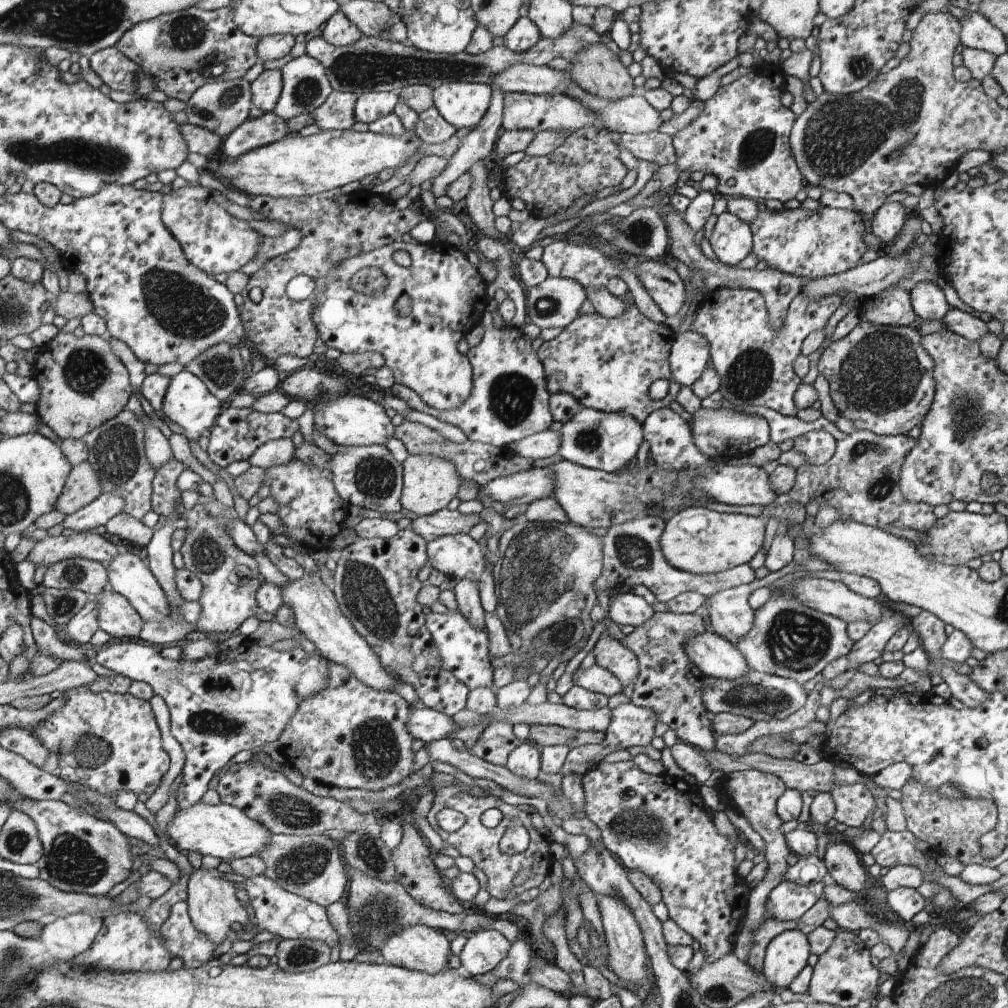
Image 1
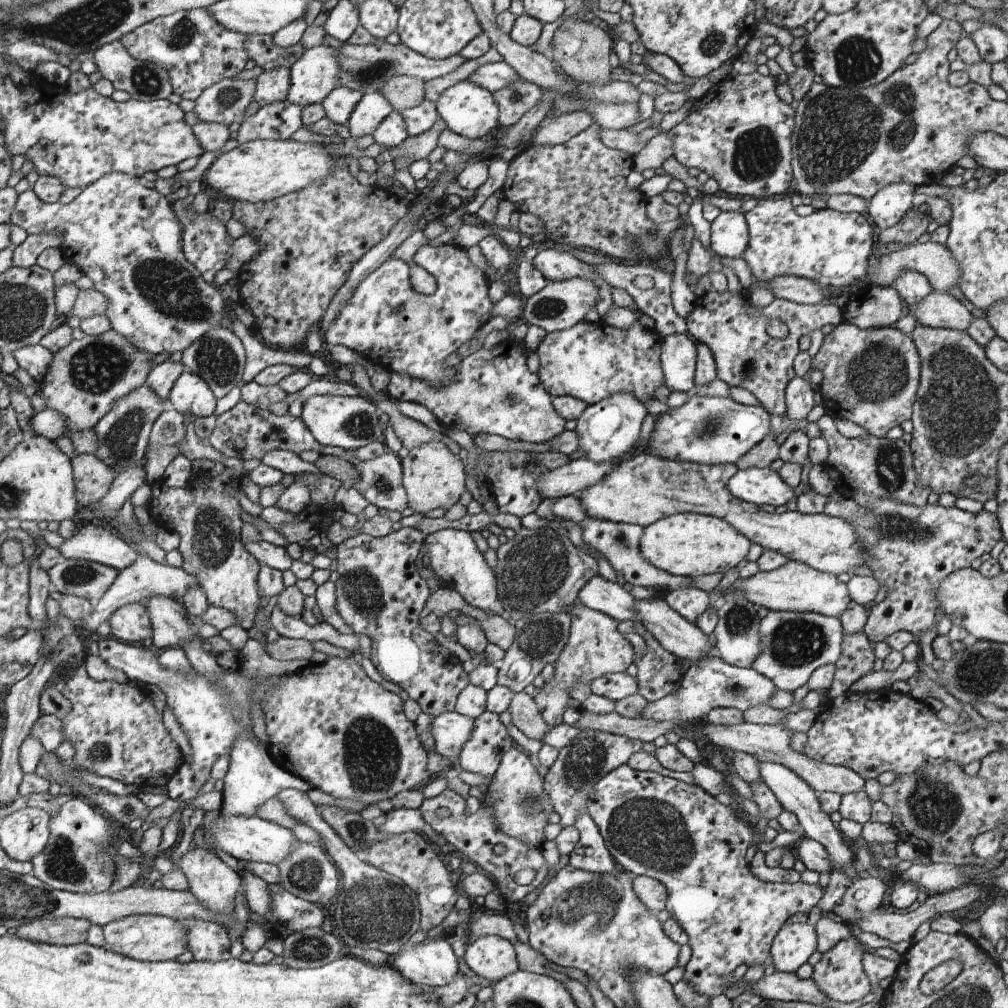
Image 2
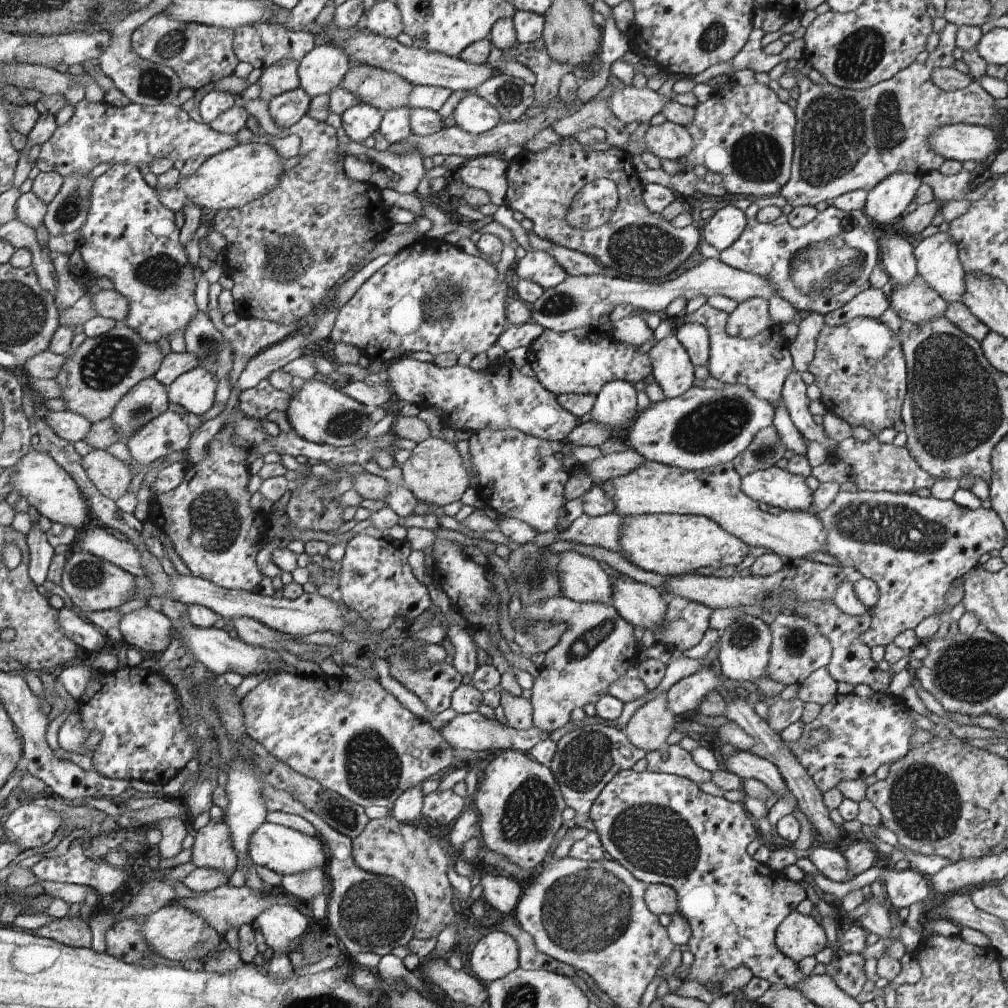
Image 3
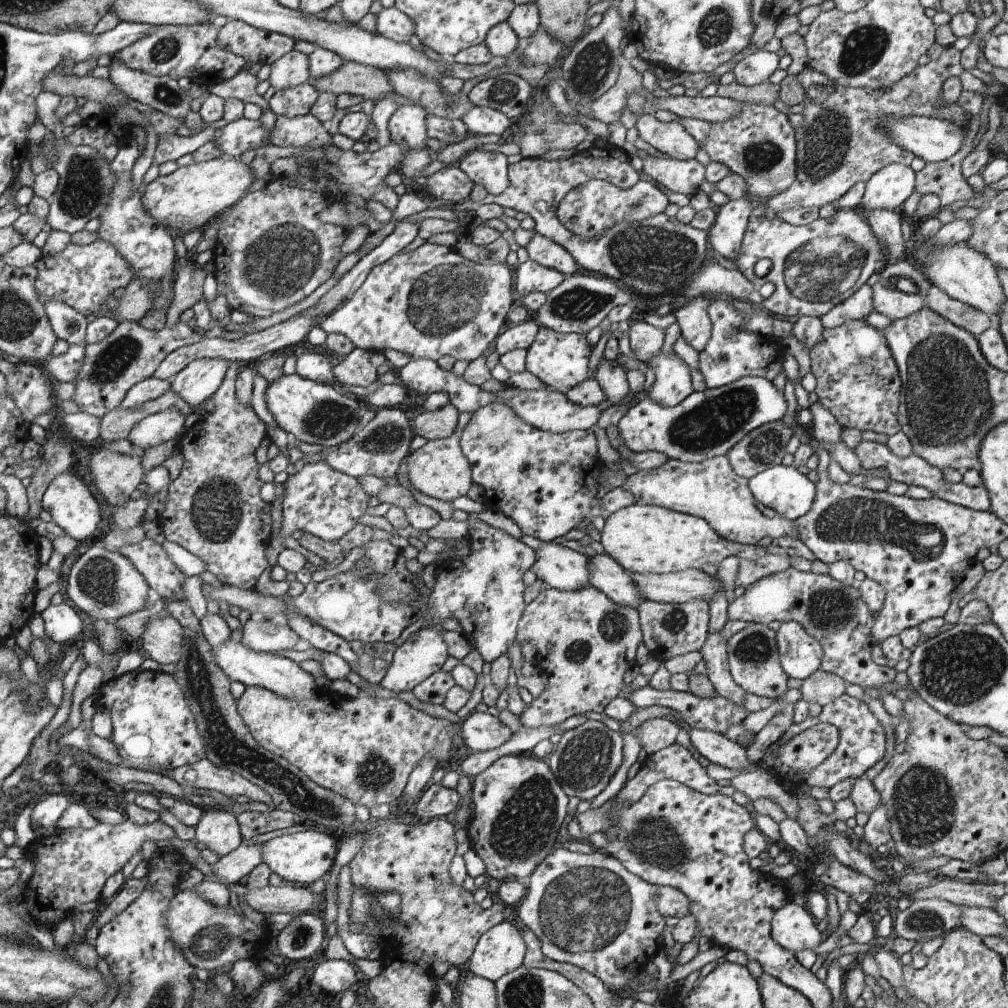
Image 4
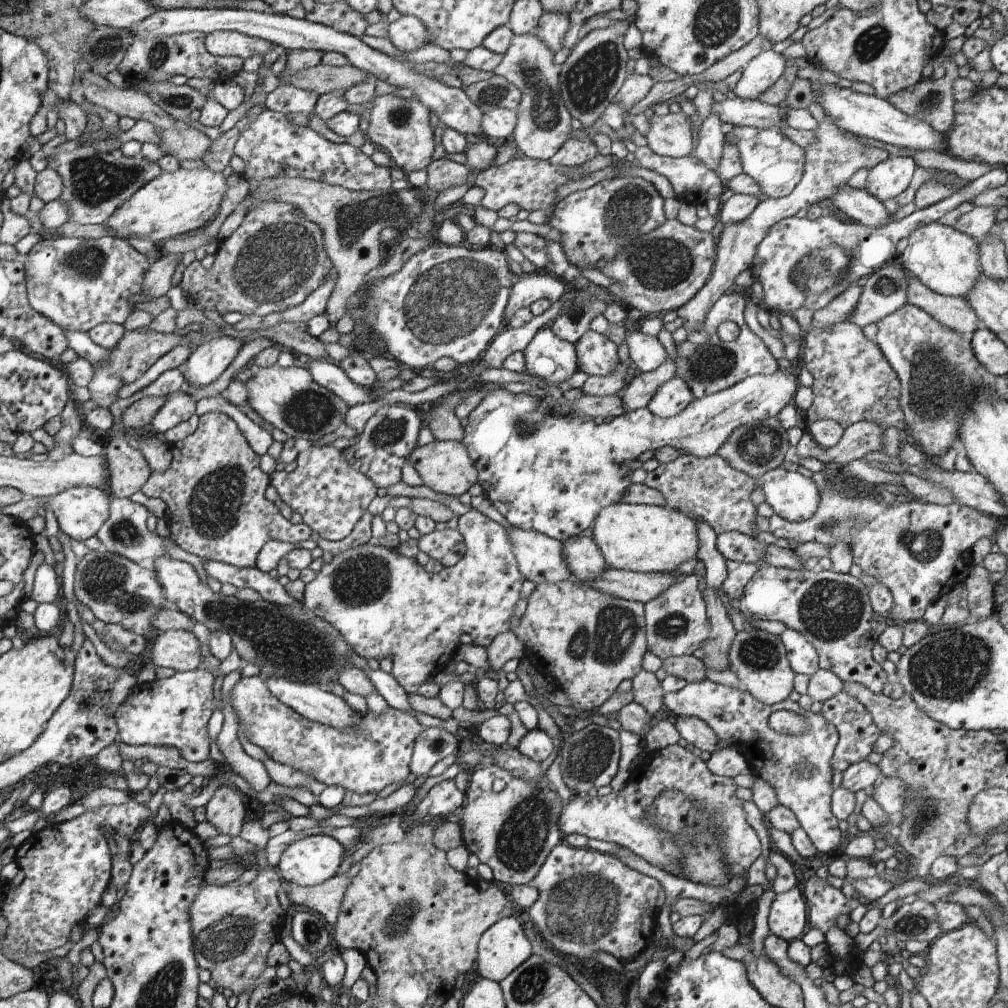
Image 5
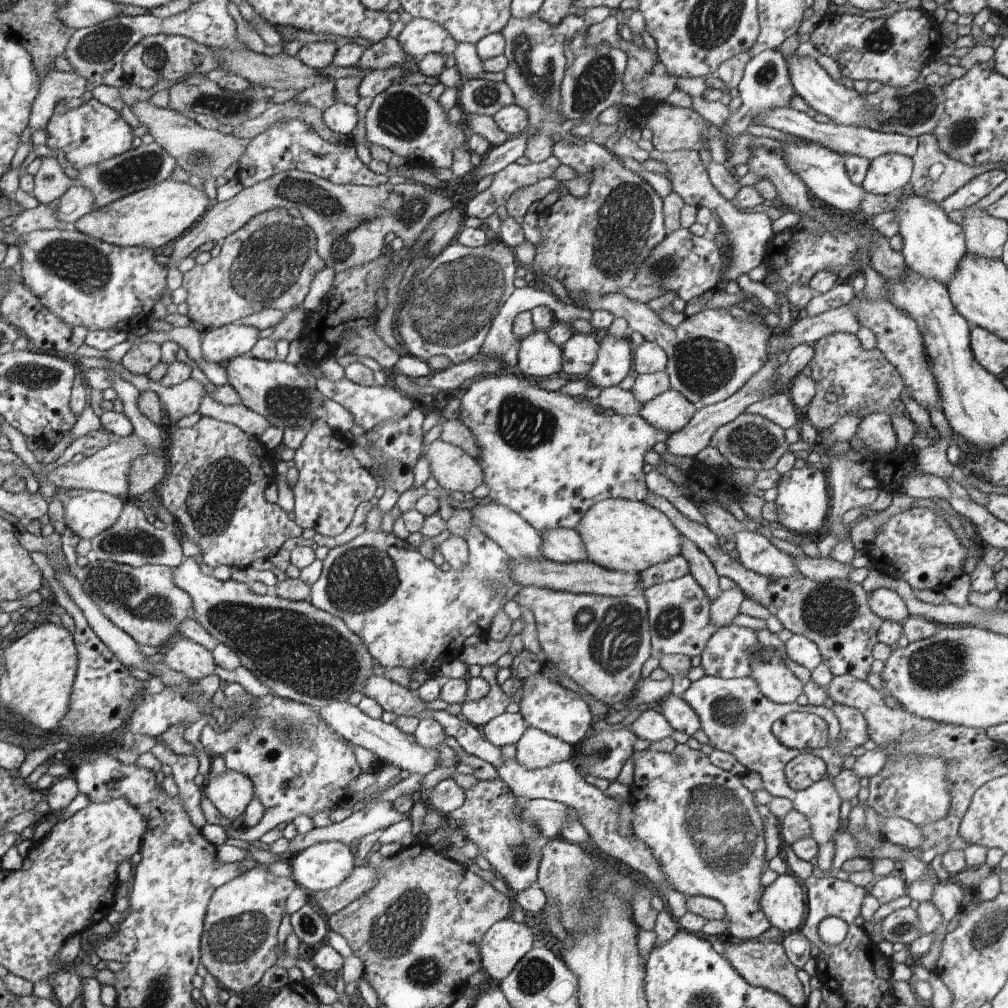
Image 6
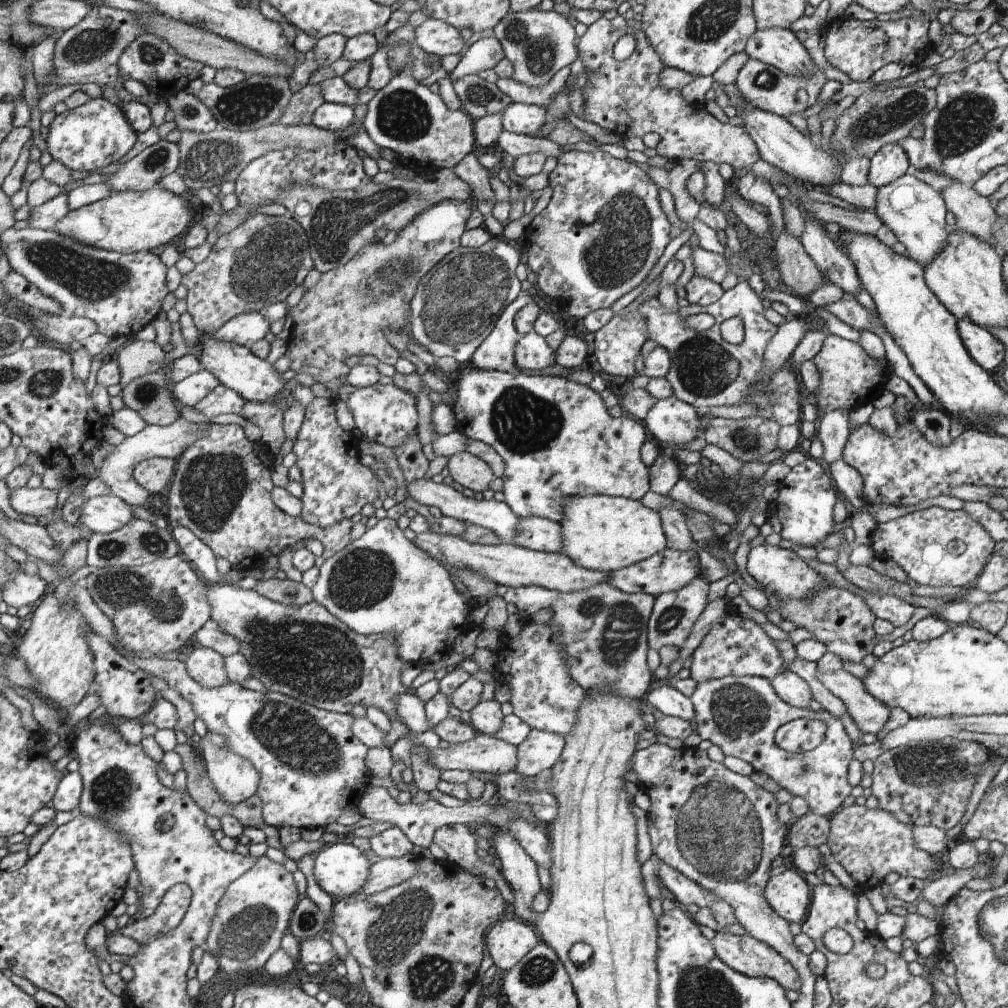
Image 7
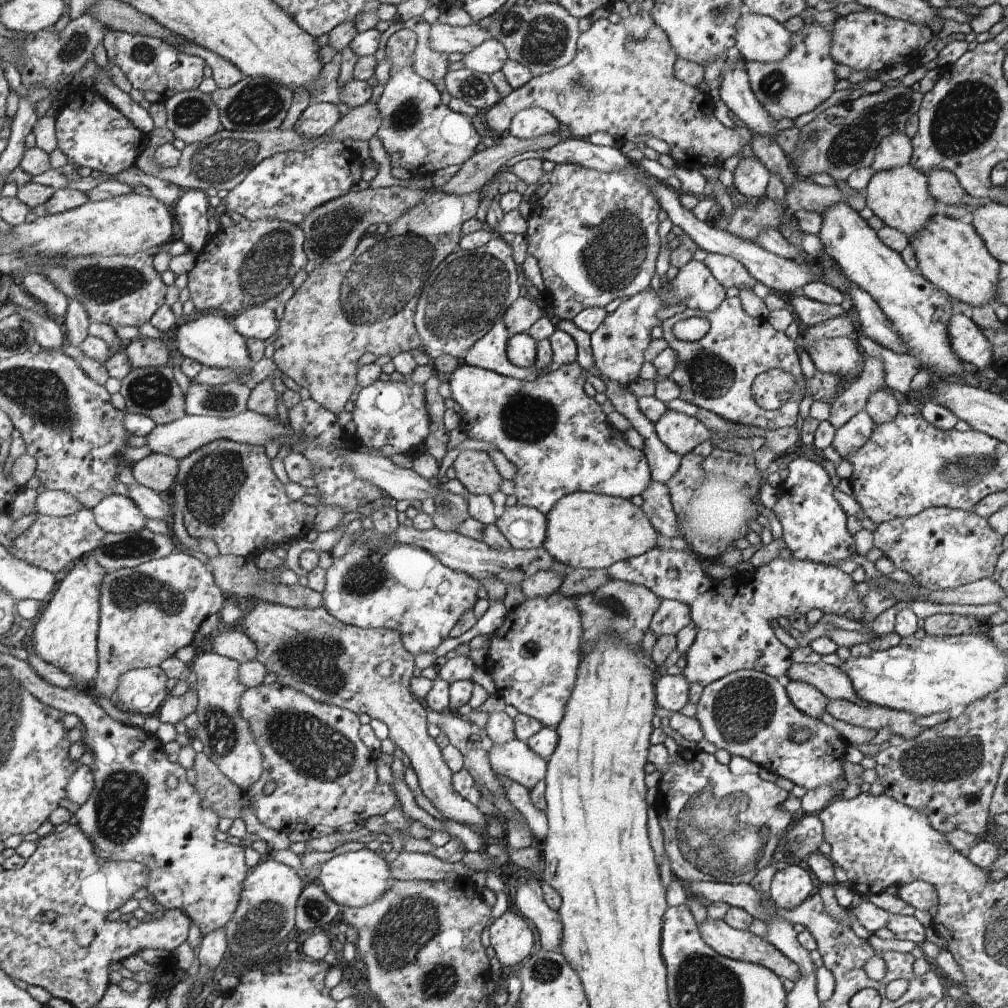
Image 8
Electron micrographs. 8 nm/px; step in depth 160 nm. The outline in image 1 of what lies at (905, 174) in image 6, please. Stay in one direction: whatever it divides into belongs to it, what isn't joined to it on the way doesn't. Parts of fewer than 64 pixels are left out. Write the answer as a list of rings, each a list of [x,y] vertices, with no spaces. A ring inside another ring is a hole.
[[[885,201],[872,218],[873,233],[890,244],[900,234],[906,220],[906,207],[900,201]]]

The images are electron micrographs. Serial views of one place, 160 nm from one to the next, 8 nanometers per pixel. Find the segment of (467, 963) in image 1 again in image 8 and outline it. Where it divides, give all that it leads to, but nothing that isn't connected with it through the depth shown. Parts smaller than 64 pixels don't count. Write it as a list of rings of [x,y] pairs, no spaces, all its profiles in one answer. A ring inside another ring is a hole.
[[[507,910],[499,918],[493,919],[490,932],[490,949],[502,966],[518,966],[534,948],[534,932],[528,920]]]

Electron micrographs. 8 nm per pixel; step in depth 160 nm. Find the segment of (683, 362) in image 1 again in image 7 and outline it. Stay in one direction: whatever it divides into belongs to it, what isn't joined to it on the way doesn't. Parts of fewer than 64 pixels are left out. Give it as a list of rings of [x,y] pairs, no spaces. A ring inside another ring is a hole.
[[[675,395],[656,400],[643,423],[650,438],[661,448],[670,444],[682,446],[704,436],[693,406]]]

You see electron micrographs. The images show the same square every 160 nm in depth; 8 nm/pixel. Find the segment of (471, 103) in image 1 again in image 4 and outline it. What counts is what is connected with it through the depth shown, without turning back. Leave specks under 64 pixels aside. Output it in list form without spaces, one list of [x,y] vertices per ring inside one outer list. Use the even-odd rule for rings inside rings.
[[[473,105],[461,121],[466,125],[470,135],[496,134],[505,138],[513,130],[515,124],[515,120],[508,118],[503,111],[476,105]]]

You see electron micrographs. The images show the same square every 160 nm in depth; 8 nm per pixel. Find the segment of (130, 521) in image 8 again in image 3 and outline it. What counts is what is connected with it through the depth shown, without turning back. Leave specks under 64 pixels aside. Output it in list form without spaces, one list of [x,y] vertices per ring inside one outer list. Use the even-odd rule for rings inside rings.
[[[36,450],[24,455],[17,463],[18,466],[12,472],[16,481],[9,479],[9,483],[2,490],[4,498],[13,490],[18,490],[40,515],[46,516],[53,523],[74,527],[78,531],[86,528],[89,502],[84,500],[76,486],[77,482],[67,470],[64,470],[51,455]]]

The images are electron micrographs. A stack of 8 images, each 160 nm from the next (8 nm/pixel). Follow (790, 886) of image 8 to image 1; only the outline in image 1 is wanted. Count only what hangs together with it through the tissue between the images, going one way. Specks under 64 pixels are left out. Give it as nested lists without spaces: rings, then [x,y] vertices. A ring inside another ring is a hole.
[[[798,928],[787,930],[768,943],[763,973],[778,988],[789,988],[792,980],[807,965],[810,954],[807,934]]]

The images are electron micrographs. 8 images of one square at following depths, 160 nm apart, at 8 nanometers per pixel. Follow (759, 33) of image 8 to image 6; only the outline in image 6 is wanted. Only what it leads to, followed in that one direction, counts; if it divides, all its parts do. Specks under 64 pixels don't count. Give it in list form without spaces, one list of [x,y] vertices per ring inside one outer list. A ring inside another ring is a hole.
[[[795,52],[788,56],[785,61],[787,62],[792,86],[810,107],[820,114],[826,114],[826,116],[832,118],[834,123],[870,128],[867,126],[867,122],[876,116],[876,111],[868,110],[868,107],[864,106],[864,95],[848,89],[839,81],[834,81],[828,75],[828,72],[812,57],[800,56]]]

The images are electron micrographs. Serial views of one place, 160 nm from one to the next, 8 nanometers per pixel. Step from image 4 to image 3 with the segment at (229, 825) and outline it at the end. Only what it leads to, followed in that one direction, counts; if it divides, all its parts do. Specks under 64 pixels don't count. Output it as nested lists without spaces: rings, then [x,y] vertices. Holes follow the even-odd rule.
[[[210,819],[206,826],[193,833],[192,861],[197,867],[223,870],[230,878],[236,868],[236,850],[227,822]]]

